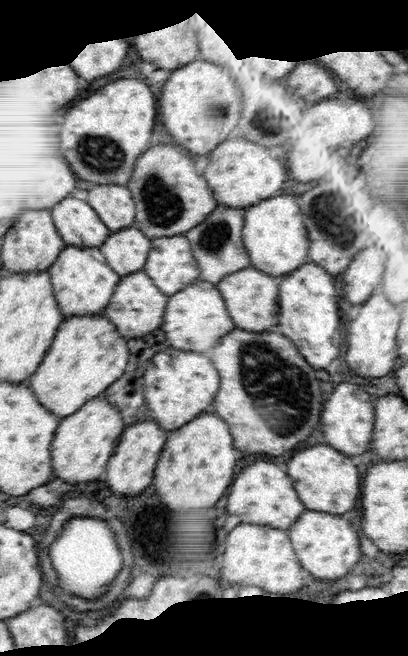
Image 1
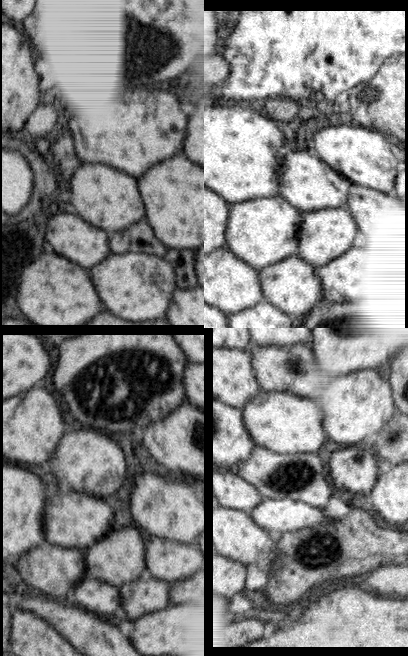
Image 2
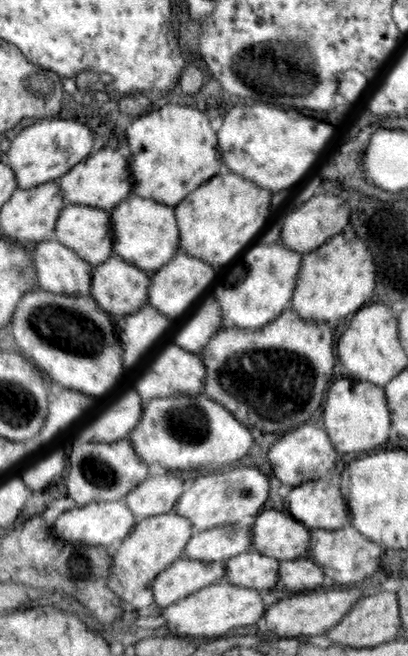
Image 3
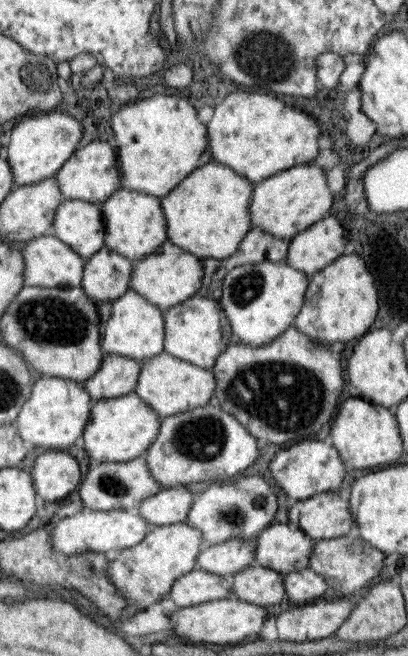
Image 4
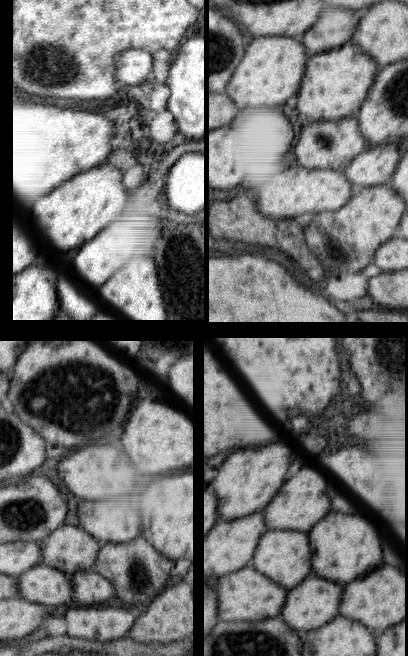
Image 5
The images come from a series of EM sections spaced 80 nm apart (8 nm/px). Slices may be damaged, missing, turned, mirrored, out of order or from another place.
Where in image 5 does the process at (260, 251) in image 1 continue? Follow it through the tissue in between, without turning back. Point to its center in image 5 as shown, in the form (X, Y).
(338, 83)

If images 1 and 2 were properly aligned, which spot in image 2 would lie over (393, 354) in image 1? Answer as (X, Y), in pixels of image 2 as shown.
(151, 527)

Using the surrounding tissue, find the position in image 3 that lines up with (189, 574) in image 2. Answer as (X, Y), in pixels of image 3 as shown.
(207, 554)

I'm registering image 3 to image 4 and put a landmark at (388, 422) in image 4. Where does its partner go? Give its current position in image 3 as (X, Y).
(374, 403)

